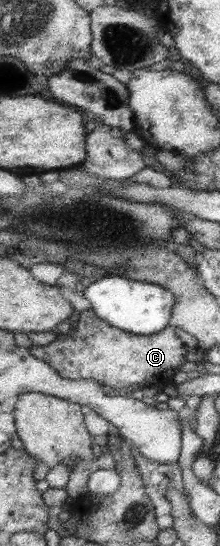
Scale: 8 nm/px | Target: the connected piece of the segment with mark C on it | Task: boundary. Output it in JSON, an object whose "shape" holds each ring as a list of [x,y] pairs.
{"shape":[[[92,308],[82,311],[80,319],[73,324],[62,339],[48,346],[32,346],[36,358],[46,359],[50,366],[59,371],[62,378],[72,380],[95,380],[115,390],[126,390],[136,384],[152,387],[172,380],[184,362],[196,356],[198,342],[187,330],[170,325],[158,334],[142,336],[130,334],[108,324]]]}

